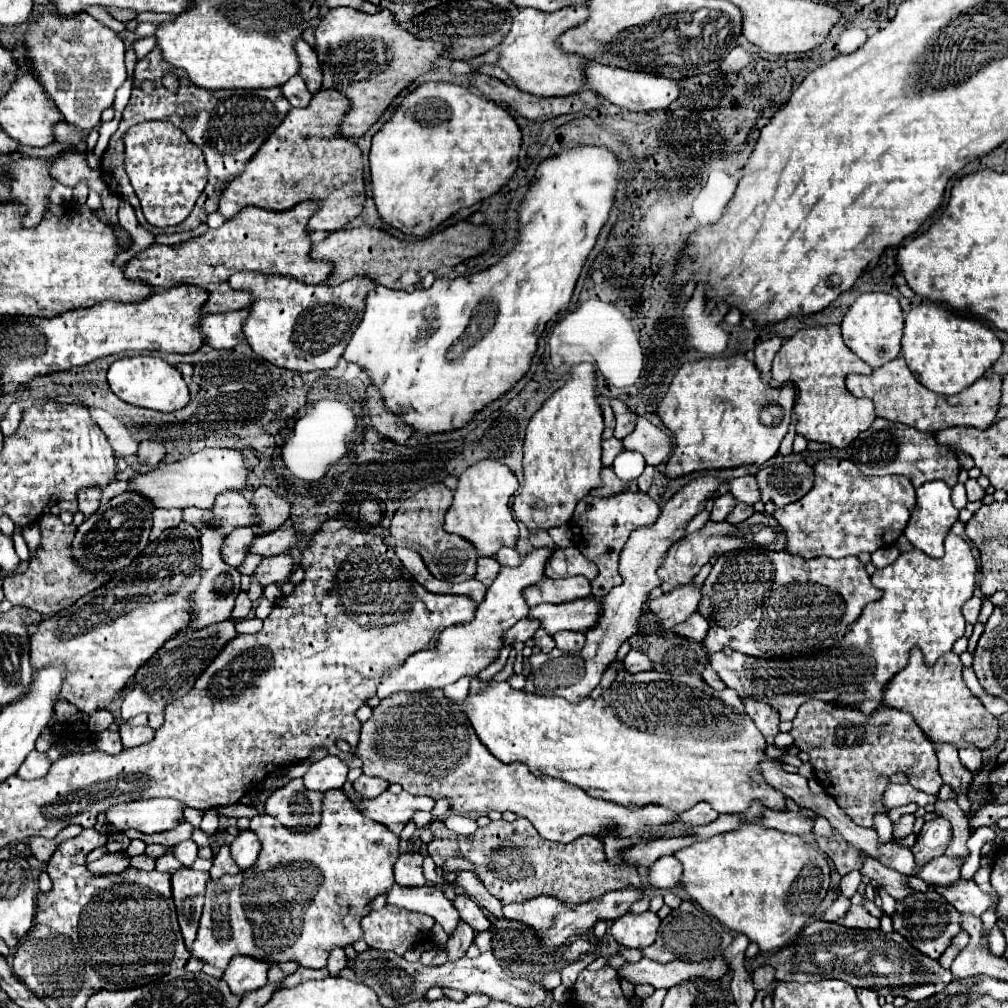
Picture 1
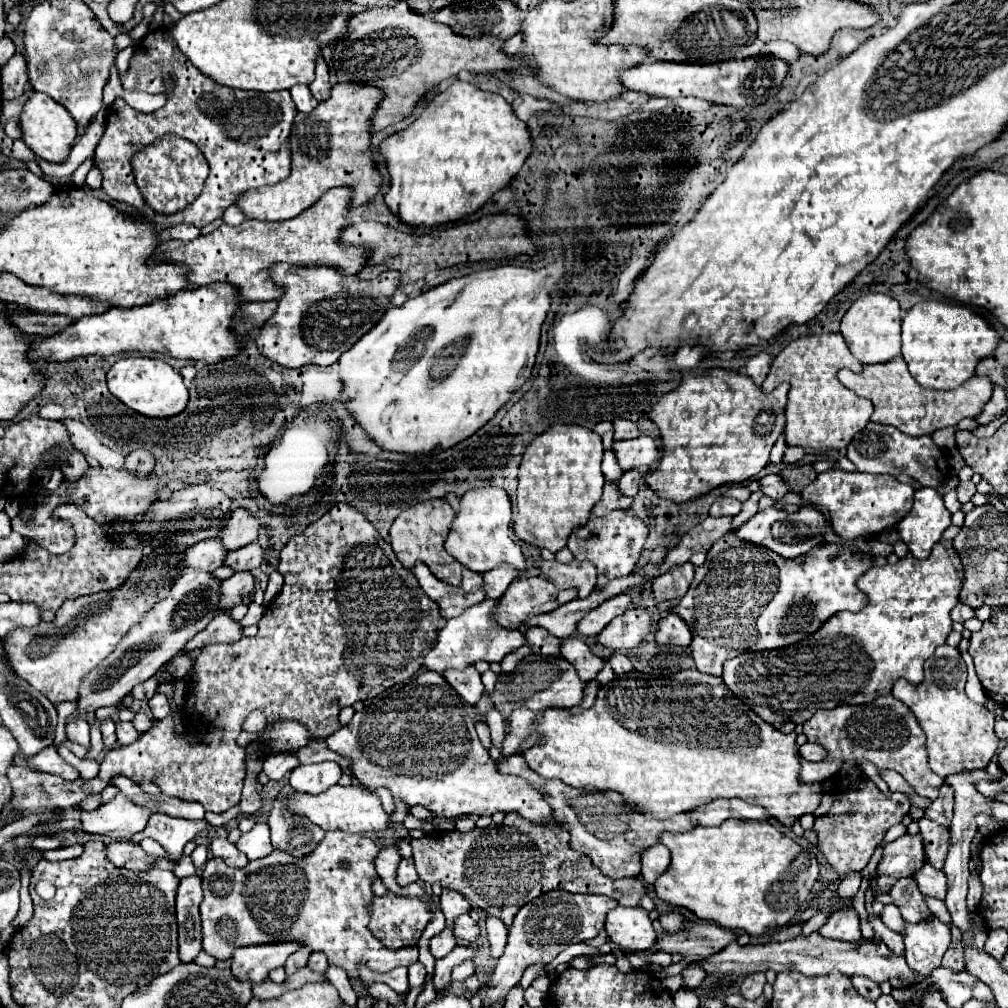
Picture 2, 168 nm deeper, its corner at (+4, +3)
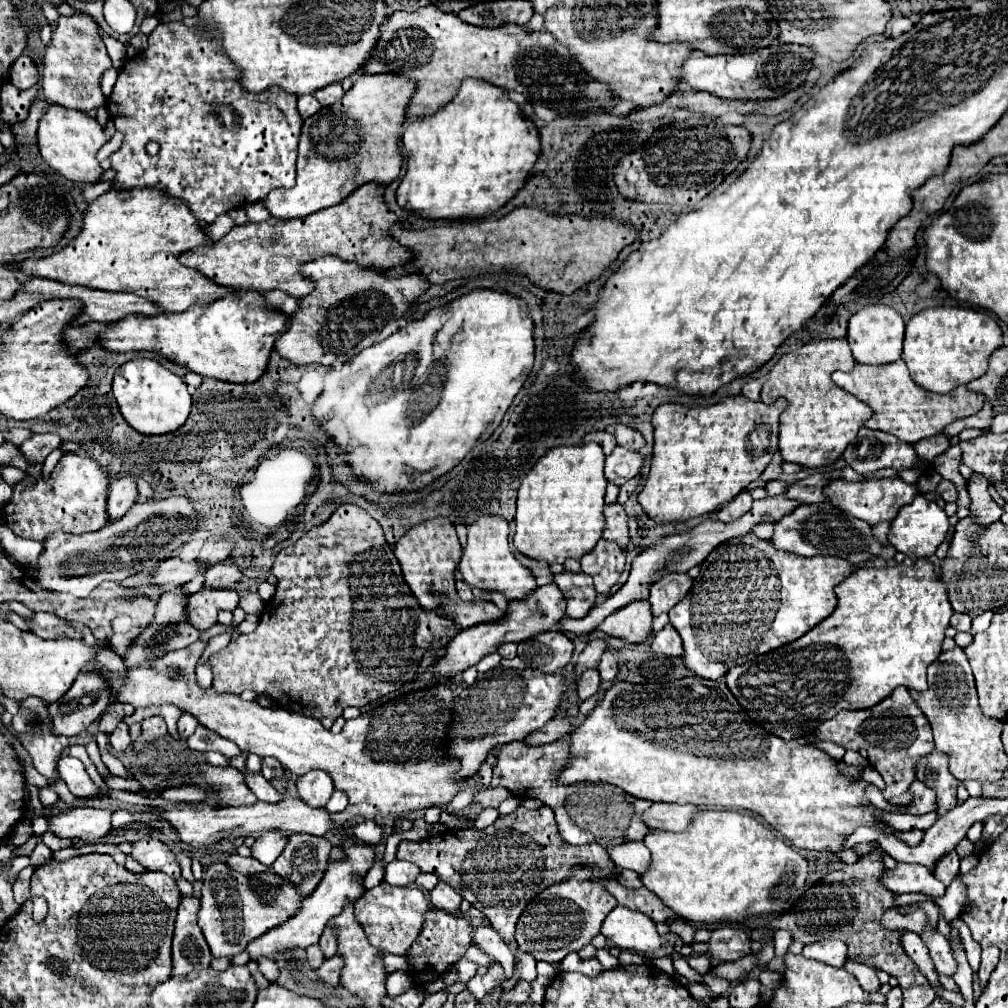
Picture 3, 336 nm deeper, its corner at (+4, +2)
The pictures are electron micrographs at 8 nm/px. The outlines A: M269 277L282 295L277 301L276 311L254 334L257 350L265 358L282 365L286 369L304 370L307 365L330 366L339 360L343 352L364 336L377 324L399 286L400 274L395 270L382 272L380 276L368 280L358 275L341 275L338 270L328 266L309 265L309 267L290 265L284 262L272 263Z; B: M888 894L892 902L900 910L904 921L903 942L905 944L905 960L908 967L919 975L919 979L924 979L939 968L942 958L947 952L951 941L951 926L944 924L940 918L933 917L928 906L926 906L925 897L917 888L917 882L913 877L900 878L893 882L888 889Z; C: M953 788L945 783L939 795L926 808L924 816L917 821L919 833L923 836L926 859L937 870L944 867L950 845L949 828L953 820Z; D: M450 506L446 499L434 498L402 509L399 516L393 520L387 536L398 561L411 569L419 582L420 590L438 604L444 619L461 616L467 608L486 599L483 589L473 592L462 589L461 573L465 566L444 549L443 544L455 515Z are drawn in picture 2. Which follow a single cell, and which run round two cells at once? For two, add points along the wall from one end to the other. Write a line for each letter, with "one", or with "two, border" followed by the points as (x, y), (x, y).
A: one
B: two, border (932, 917), (919, 922), (905, 921)
C: two, border (924, 815), (941, 826), (948, 828)
D: two, border (410, 568), (419, 560), (446, 583), (460, 585)

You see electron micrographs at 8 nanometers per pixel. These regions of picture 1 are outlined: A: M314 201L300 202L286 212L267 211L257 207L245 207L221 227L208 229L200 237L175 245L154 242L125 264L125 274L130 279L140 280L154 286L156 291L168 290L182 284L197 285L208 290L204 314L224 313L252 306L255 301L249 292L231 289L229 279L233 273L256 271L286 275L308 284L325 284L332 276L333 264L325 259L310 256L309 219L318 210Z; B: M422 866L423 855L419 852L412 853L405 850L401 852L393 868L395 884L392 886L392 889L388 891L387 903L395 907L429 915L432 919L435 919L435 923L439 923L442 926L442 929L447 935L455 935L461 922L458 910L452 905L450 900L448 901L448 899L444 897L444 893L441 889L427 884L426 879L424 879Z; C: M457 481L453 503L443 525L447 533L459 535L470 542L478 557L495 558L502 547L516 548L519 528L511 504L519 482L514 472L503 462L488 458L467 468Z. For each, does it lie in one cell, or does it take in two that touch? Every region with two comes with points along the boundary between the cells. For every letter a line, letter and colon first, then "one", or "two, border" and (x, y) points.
A: one
B: two, border (395, 884), (402, 886), (422, 886), (427, 884)
C: one

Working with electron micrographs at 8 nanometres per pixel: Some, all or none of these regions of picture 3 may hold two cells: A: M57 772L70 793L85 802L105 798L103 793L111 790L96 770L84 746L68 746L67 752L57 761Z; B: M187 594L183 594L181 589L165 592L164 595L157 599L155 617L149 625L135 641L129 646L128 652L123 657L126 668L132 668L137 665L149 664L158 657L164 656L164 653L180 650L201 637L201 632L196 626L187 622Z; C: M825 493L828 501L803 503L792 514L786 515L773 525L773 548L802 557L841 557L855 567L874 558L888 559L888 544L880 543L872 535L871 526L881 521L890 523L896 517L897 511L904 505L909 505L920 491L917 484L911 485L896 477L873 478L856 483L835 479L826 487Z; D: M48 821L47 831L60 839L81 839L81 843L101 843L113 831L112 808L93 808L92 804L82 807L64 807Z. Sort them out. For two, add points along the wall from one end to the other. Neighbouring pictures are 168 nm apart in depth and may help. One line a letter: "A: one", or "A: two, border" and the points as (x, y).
A: two, border (65, 753), (74, 756), (81, 762), (91, 780), (103, 792)
B: one
C: two, border (828, 500), (850, 515), (865, 521), (870, 526)
D: one

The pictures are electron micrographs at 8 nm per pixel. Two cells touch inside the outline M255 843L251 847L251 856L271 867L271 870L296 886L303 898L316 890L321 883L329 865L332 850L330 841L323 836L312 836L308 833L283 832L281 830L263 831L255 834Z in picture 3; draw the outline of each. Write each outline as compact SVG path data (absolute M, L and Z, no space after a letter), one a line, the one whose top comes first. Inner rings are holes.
M281 830L263 831L255 834L255 843L251 847L251 856L264 864L271 867L276 858L284 851L285 845L288 844L291 832Z
M308 833L291 834L284 851L276 858L271 870L296 886L303 898L316 890L329 865L332 850L323 836Z

